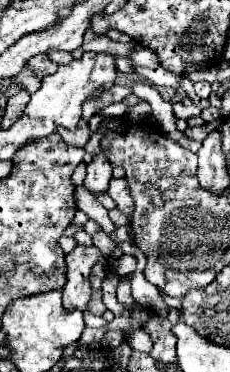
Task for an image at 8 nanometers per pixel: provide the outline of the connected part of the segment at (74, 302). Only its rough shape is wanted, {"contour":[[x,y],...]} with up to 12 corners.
{"contour":[[78,245],[66,255],[68,281],[64,311],[82,311],[86,327],[106,329],[92,315],[90,269],[106,257],[96,247]]}

